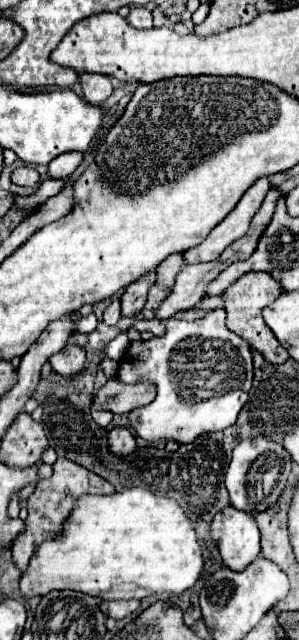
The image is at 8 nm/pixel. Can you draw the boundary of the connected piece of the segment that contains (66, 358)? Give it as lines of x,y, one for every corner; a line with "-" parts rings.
77,344
65,346
65,350
59,350
57,354
53,354
49,358
49,364
61,376
77,374
85,364
85,350
81,346
77,346

